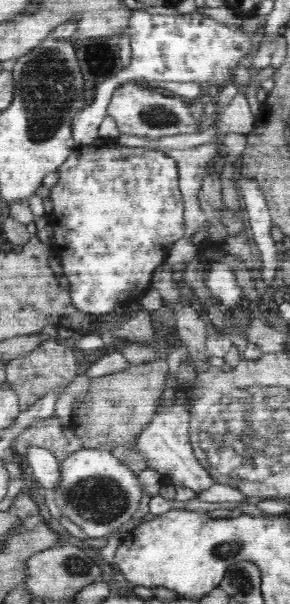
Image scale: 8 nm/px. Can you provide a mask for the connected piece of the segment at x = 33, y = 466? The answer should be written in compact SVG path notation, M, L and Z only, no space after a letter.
M30 446L28 454L25 455L28 473L34 483L52 491L60 481L60 462L51 451L47 449Z

